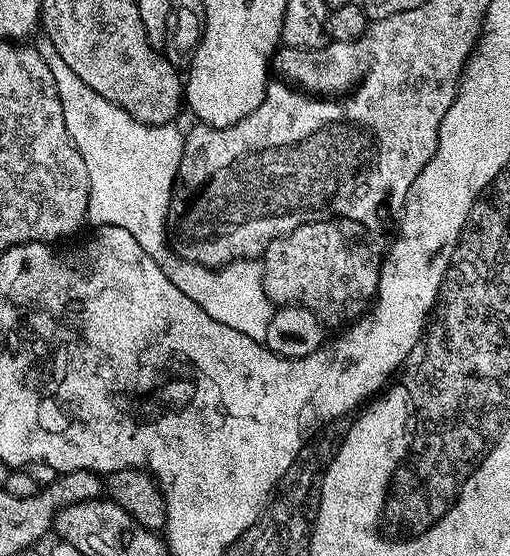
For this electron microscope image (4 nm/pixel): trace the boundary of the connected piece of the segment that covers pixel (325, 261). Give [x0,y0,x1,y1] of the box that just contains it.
[262,218,384,325]

